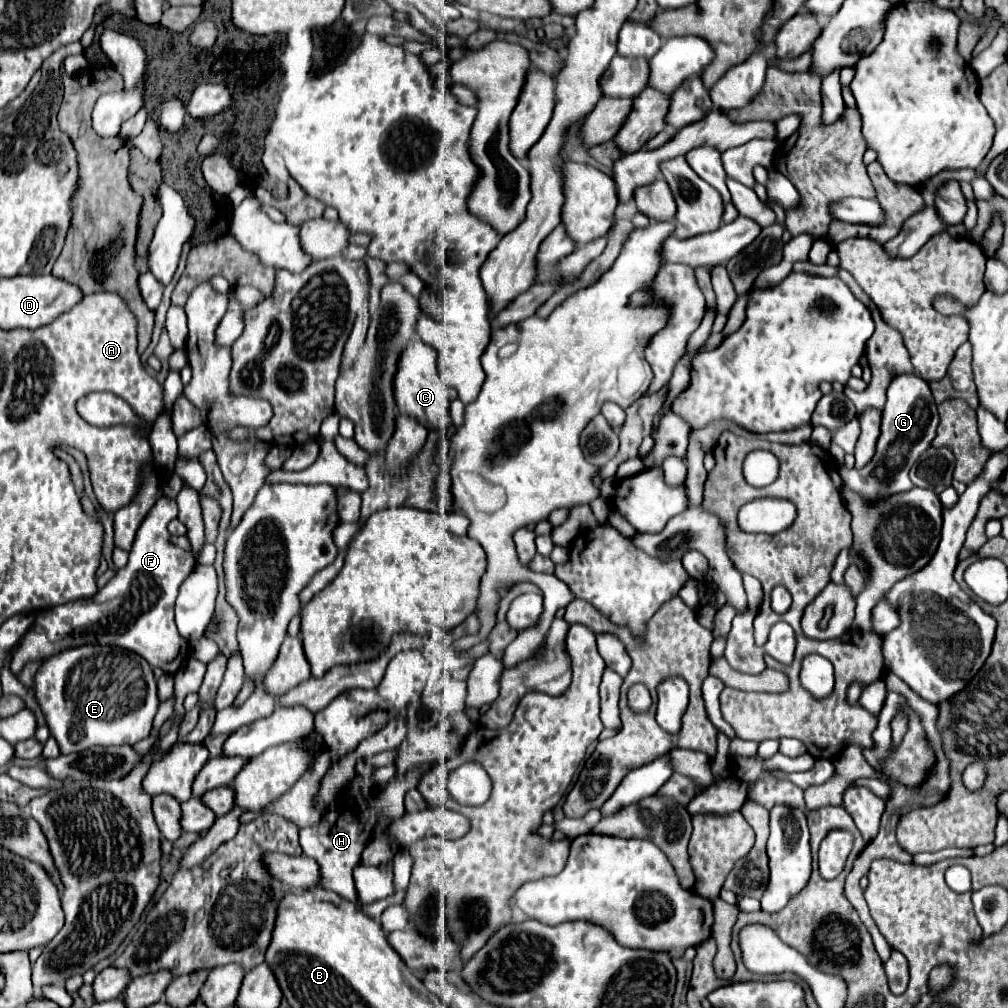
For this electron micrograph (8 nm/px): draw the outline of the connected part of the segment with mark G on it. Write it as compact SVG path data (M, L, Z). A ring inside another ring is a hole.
M914 372L896 376L888 388L886 408L882 412L882 434L878 438L876 456L862 469L840 467L839 474L844 486L862 494L868 500L878 500L910 490L912 482L908 478L908 472L912 468L912 462L924 450L928 450L930 442L936 436L936 426L938 410L928 382Z

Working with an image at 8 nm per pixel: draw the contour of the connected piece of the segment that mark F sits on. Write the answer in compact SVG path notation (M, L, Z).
M160 496L150 508L148 516L136 532L136 540L130 550L128 564L116 572L116 576L90 600L76 600L60 606L52 606L36 618L36 624L20 640L16 654L12 656L12 668L20 670L28 660L50 658L66 648L76 648L84 644L106 644L132 650L146 658L150 666L162 668L168 674L178 672L178 668L188 660L188 640L180 638L174 624L174 602L180 584L194 570L194 556L186 536L172 536L168 532L168 522L178 514L176 502L172 498Z

